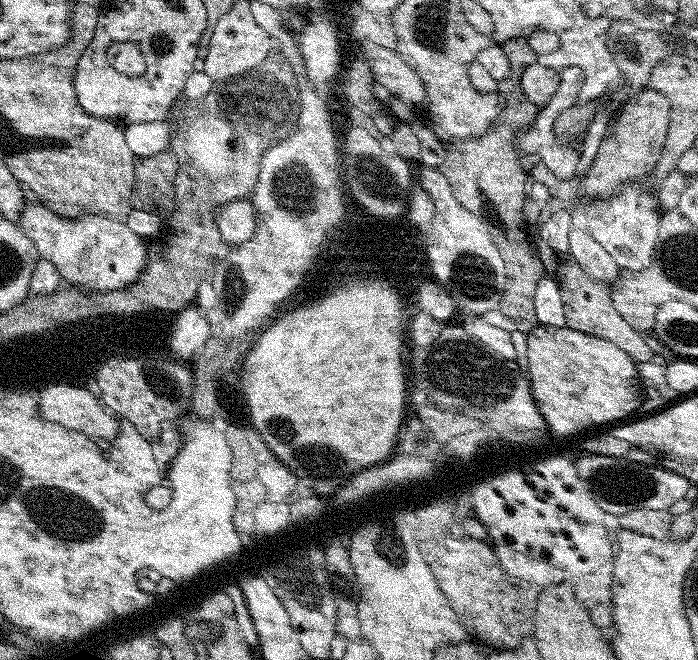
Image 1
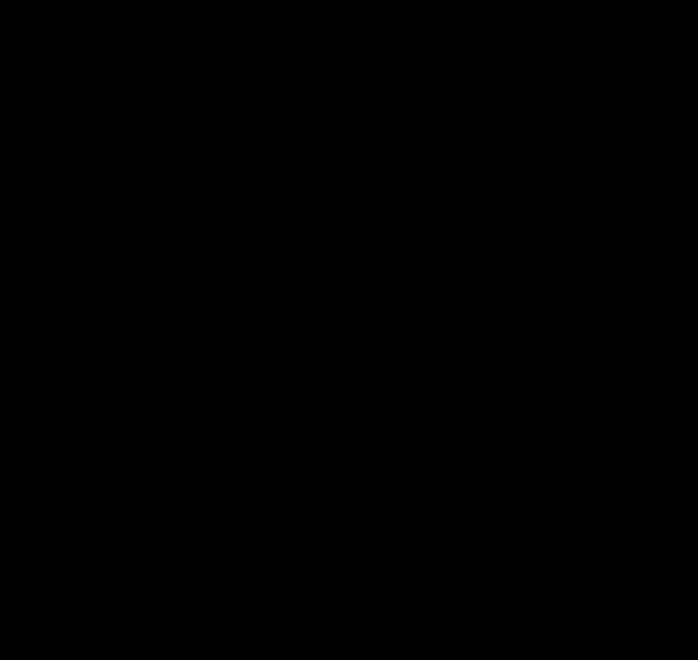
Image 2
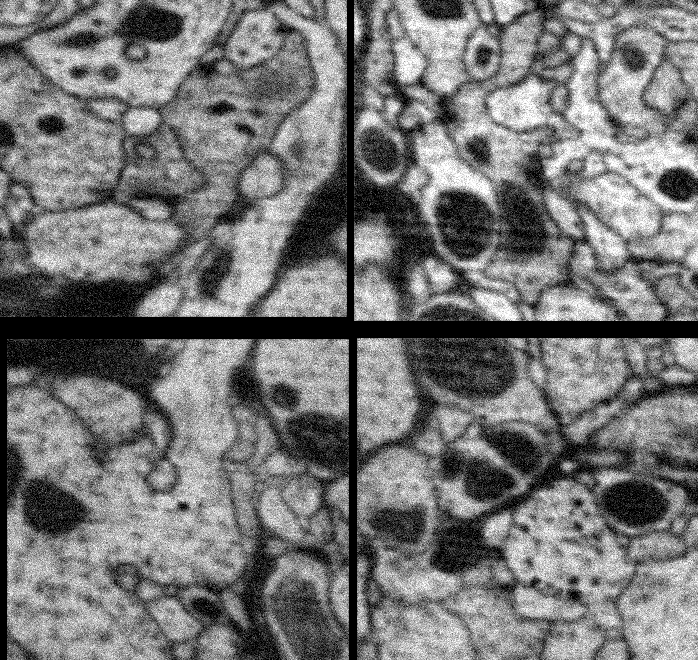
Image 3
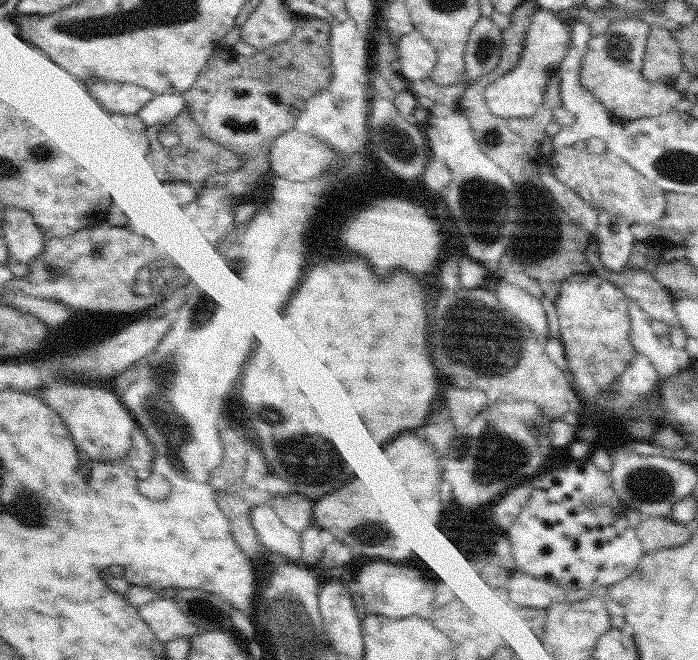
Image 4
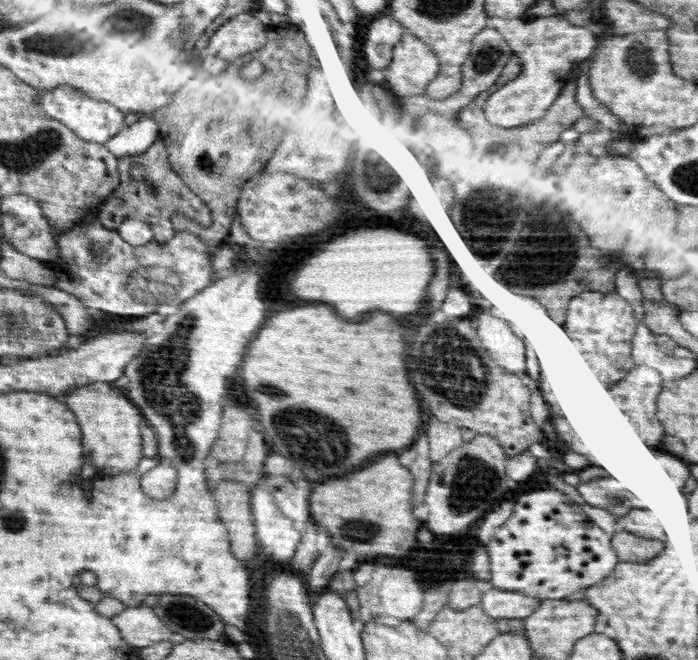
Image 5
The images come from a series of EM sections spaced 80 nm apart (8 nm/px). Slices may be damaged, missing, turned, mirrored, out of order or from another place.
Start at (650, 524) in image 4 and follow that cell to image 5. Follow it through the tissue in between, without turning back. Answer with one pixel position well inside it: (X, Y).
(632, 548)

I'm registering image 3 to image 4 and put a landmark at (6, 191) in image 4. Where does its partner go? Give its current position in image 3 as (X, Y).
(11, 165)

